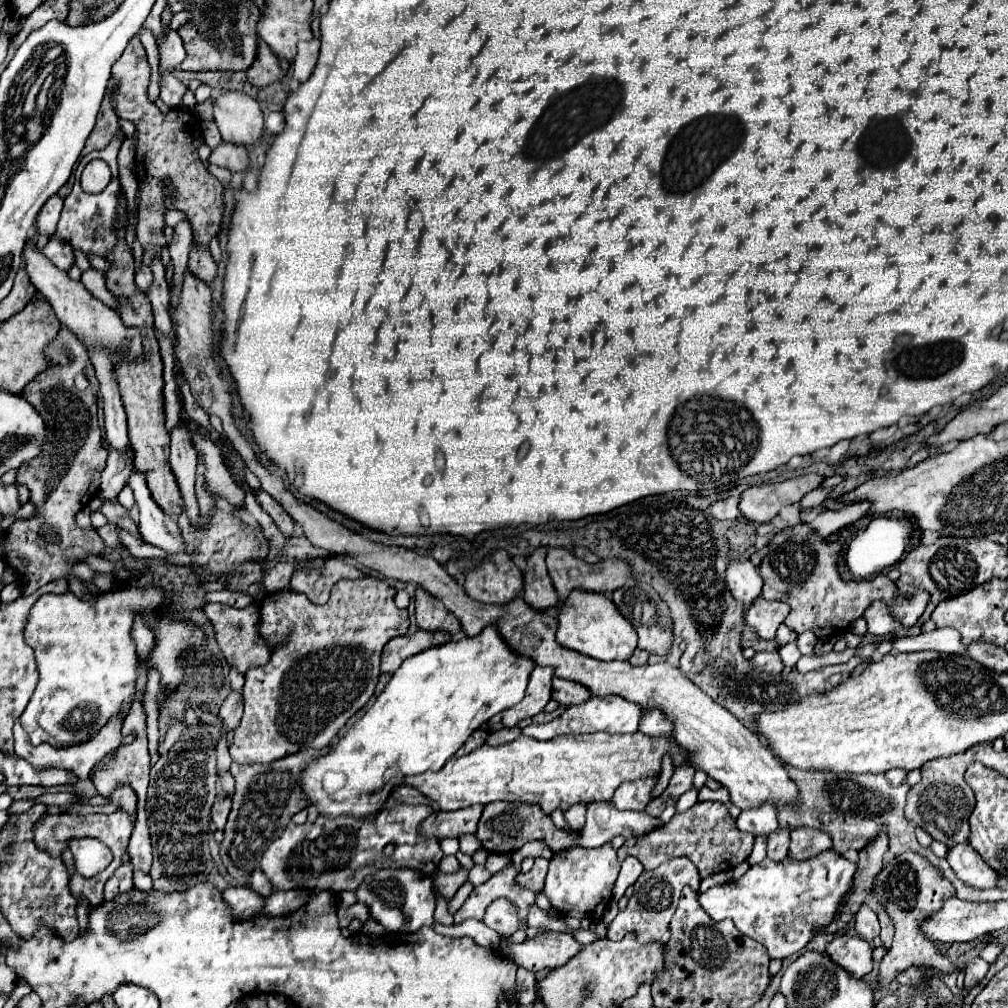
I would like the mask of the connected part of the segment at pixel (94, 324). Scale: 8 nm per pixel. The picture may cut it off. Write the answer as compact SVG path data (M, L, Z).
M26 241L26 249L24 249L24 263L26 263L26 273L30 283L46 297L46 301L52 305L56 317L60 319L60 323L64 323L68 329L72 329L72 333L78 335L78 339L88 347L104 347L108 351L126 347L126 355L134 355L134 357L142 357L142 339L138 329L130 329L122 325L122 319L118 317L118 313L110 307L106 307L104 303L100 303L98 299L94 299L86 287L80 281L72 281L68 277L68 273L60 271L46 255L42 255L42 251L32 243Z

